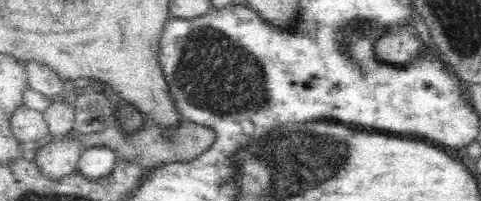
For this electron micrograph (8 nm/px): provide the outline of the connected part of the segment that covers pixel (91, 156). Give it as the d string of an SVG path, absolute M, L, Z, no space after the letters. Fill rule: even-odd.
M99 145L85 148L77 162L77 169L85 179L98 183L109 175L116 162L116 151L106 145Z

